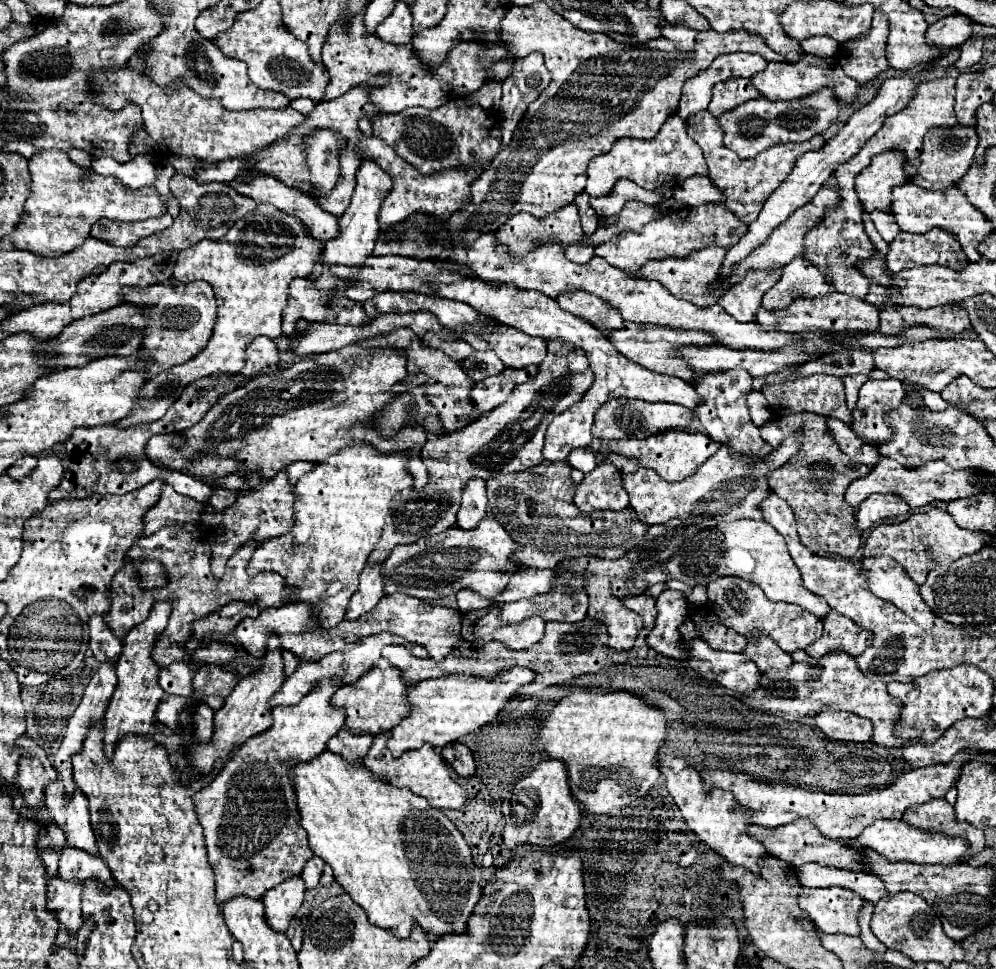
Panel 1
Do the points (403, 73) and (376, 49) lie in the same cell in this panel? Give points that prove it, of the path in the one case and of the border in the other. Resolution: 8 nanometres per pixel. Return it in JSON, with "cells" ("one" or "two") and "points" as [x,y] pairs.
{"cells":"one","points":[[393,59]]}

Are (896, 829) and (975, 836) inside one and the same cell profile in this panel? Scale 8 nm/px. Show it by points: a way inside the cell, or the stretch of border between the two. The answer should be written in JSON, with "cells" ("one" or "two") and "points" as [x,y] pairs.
{"cells":"two","points":[[902,819],[909,822],[913,827],[943,832],[951,837],[965,836],[971,846],[969,854]]}

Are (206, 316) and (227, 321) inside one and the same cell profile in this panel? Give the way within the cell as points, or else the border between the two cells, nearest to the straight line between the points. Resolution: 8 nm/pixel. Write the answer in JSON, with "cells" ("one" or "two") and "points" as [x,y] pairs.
{"cells":"two","points":[[197,355],[204,350],[209,337],[212,337],[217,320],[217,300],[212,285],[208,284],[205,280],[184,284]]}

